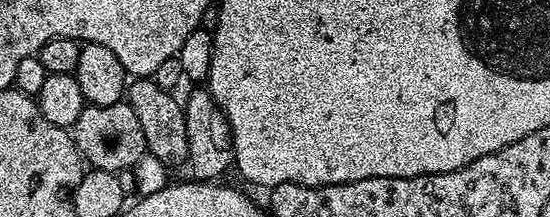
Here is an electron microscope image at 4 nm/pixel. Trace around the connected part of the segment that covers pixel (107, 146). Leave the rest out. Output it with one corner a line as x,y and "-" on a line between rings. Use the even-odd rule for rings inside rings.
122,100
106,106
86,105
79,120
71,127
73,142
82,159
94,170
114,172
132,171
138,162
146,157
145,137
139,124
139,116

